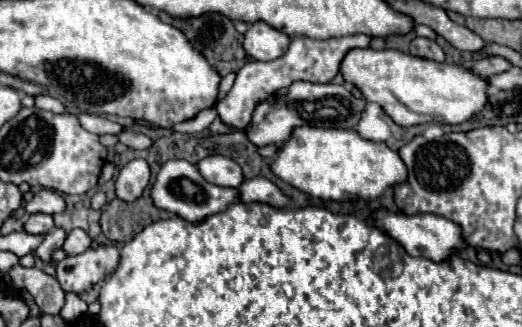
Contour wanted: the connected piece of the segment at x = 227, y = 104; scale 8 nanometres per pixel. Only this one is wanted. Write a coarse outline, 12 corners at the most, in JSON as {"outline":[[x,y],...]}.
{"outline":[[294,36],[284,56],[246,62],[216,104],[244,130],[256,104],[292,82],[330,82],[370,36]]}

